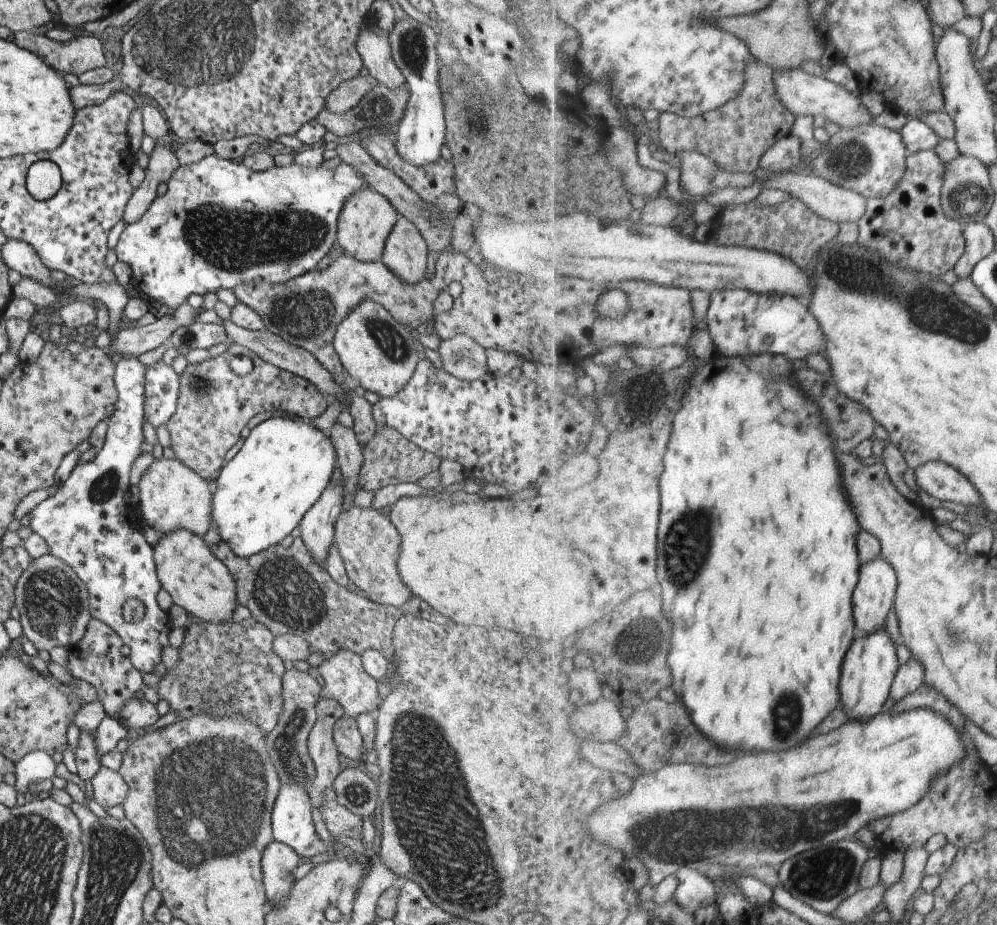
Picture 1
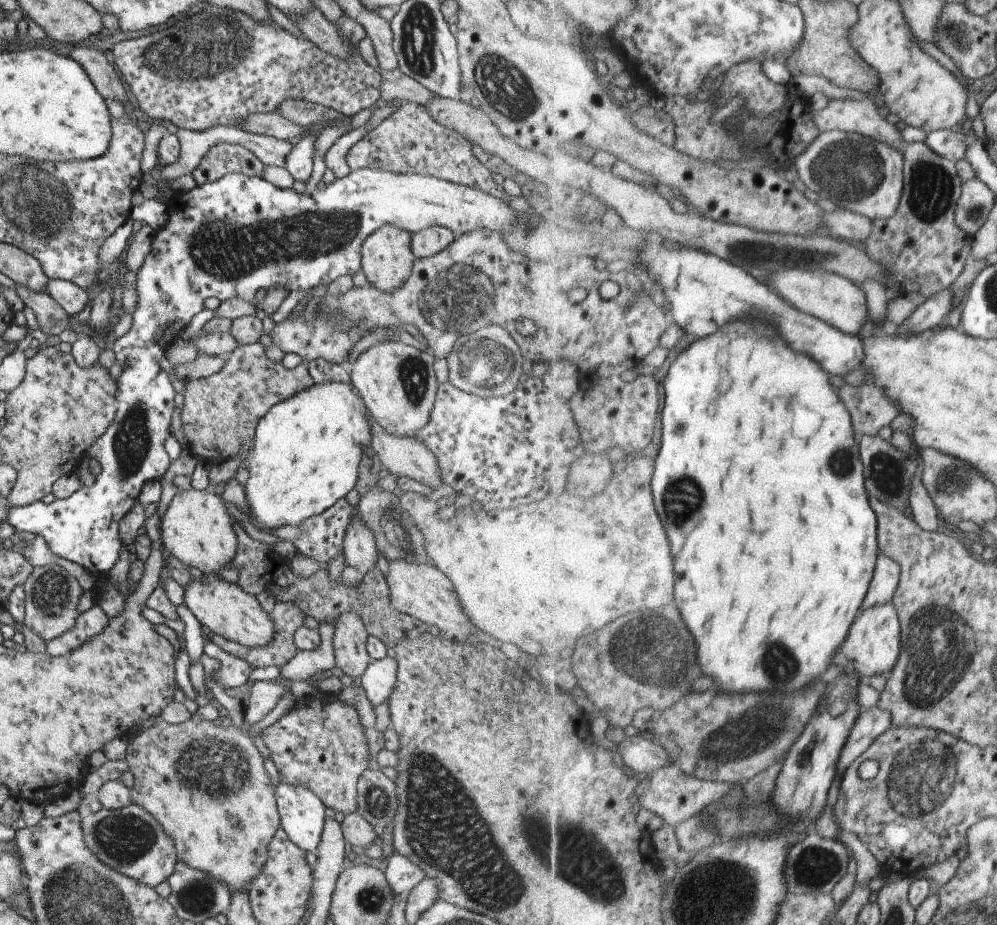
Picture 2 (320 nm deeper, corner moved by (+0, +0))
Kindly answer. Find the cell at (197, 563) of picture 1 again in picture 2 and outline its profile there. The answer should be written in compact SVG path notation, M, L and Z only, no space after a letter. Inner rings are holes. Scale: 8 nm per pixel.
M196 574L183 596L183 604L205 626L208 634L222 636L247 648L264 647L274 637L274 624L269 615L261 609L253 595L243 592L236 583L230 584L218 576Z

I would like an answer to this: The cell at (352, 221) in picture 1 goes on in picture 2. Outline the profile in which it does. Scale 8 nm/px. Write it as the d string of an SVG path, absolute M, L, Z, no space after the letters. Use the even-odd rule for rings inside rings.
M393 225L380 226L362 242L360 248L360 269L366 282L381 292L393 293L409 276L415 260L410 249L410 234Z

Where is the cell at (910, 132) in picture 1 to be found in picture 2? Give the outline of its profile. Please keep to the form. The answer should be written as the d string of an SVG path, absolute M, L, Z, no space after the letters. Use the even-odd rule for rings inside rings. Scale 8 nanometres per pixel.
M939 129L927 134L925 142L939 156L944 156L954 163L966 158L968 154L969 140L958 129Z

